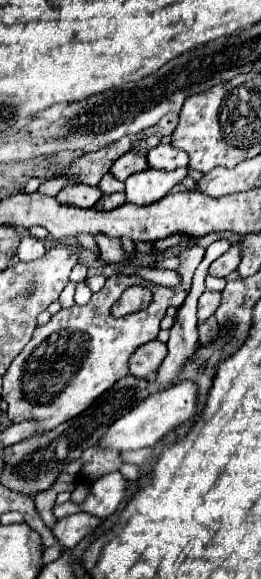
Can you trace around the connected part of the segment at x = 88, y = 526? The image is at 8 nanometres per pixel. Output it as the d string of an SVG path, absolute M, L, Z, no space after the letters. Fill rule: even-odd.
M80 512L80 514L66 516L66 518L62 518L62 520L56 520L50 530L52 530L54 538L56 538L62 546L72 548L72 546L76 546L84 536L90 536L100 522L102 522L102 520L98 520L96 516L90 516L90 514Z

